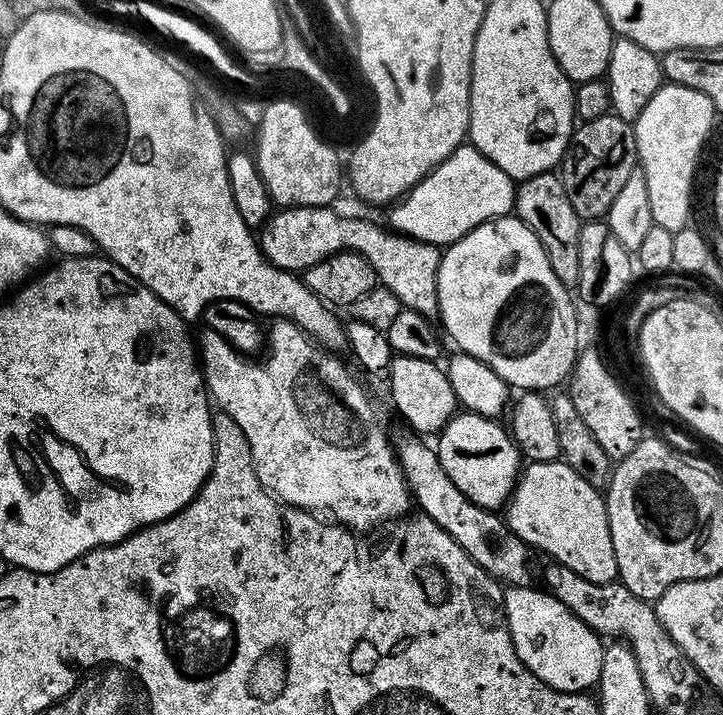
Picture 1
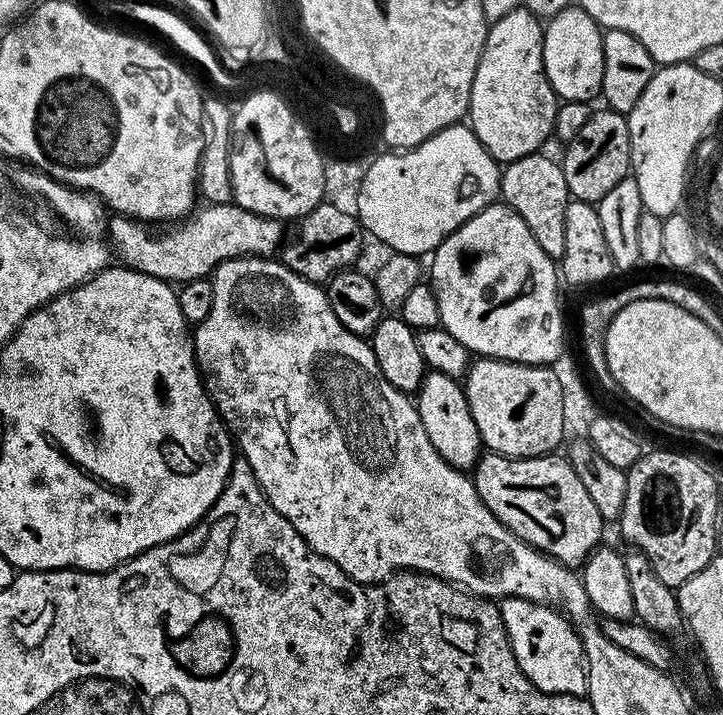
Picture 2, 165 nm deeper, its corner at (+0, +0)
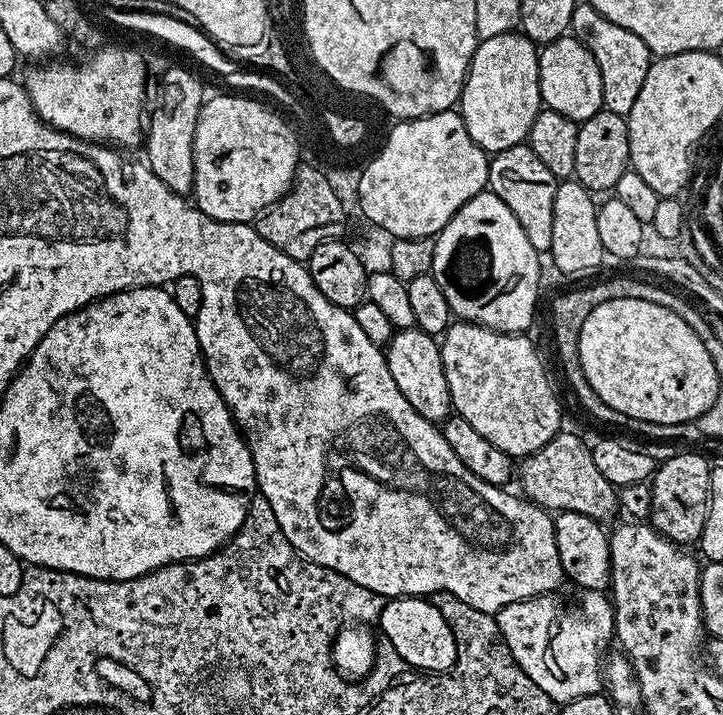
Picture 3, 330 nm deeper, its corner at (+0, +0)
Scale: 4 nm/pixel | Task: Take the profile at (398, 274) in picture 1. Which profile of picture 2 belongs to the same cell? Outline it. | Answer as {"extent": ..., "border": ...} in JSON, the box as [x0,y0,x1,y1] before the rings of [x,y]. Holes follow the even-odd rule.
{"extent":[110,202,285,286],"border":[[[234,202],[208,204],[197,207],[187,218],[167,226],[149,226],[131,218],[116,218],[110,224],[110,244],[121,256],[123,267],[142,272],[159,280],[175,282],[183,286],[189,280],[202,280],[212,273],[224,260],[239,256],[262,256],[272,258],[285,243],[285,225],[269,216],[259,216]]]}

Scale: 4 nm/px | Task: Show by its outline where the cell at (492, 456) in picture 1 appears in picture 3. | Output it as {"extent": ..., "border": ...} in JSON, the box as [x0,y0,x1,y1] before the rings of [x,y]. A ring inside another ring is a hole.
{"extent":[386,327,453,425],"border":[[[418,327],[393,331],[392,340],[386,345],[386,359],[398,390],[406,394],[406,402],[410,402],[410,406],[414,406],[414,410],[422,414],[422,418],[439,425],[453,415],[450,386],[446,382],[437,337],[426,334]]]}

